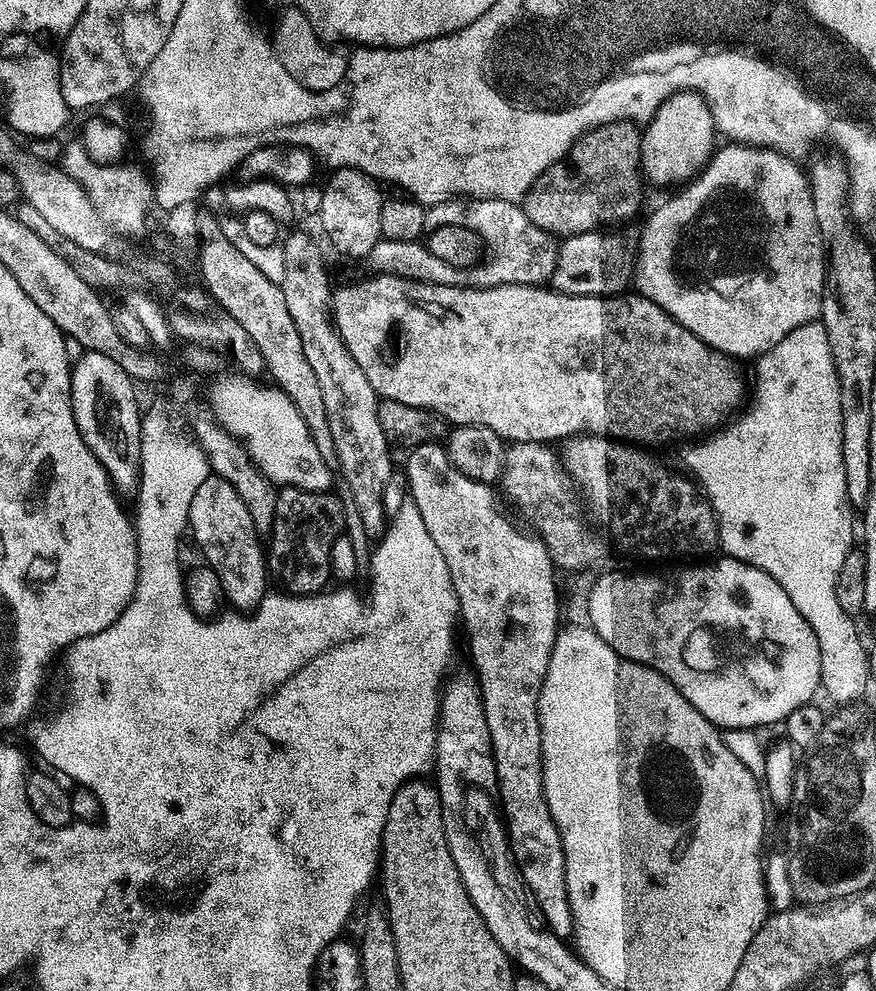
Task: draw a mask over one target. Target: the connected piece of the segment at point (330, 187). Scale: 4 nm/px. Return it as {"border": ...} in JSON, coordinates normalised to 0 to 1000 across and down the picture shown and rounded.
{"border":[[[385,170],[377,177],[377,182],[369,187],[369,198],[366,212],[363,217],[363,223],[366,224],[368,230],[376,242],[376,244],[390,256],[400,260],[409,260],[409,262],[417,261],[417,259],[424,254],[425,250],[428,249],[430,244],[436,240],[435,239],[435,210],[438,207],[438,196],[435,196],[434,190],[435,187],[428,183],[424,178],[420,178],[418,175],[410,173],[406,170]]]}

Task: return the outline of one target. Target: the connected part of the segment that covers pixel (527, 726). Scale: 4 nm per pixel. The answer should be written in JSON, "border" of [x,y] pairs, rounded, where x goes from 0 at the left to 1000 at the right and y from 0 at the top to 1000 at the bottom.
{"border":[[[501,447],[478,448],[476,452],[469,453],[466,460],[466,496],[470,499],[469,508],[477,515],[482,527],[486,527],[486,535],[491,535],[491,543],[500,550],[500,555],[505,563],[509,563],[509,575],[514,575],[516,584],[516,593],[521,596],[521,607],[523,610],[523,622],[534,636],[535,650],[539,652],[539,670],[541,681],[548,691],[548,703],[553,709],[553,719],[555,720],[555,733],[559,737],[559,749],[562,750],[562,764],[566,774],[566,797],[568,800],[568,811],[573,816],[574,826],[578,828],[578,839],[580,850],[584,857],[586,869],[598,888],[599,897],[605,905],[606,911],[614,919],[621,923],[620,931],[624,939],[634,945],[644,947],[653,939],[653,920],[651,919],[651,910],[648,909],[648,899],[646,898],[646,870],[644,869],[644,859],[639,849],[639,839],[632,829],[632,825],[626,816],[626,810],[621,804],[621,766],[619,765],[619,749],[616,748],[616,697],[621,691],[621,685],[628,672],[630,657],[635,651],[635,640],[642,633],[639,627],[639,601],[635,598],[636,574],[632,572],[628,559],[623,551],[611,540],[602,539],[597,541],[573,518],[566,514],[567,497],[561,491],[545,484],[532,482],[514,466],[510,455]]]}

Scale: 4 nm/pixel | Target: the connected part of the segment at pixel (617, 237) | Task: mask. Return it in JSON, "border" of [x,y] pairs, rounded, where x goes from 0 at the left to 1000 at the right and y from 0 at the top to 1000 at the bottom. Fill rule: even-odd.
{"border":[[[682,232],[664,237],[645,239],[636,249],[632,276],[629,277],[627,288],[631,294],[647,299],[700,299],[711,296],[720,286],[725,275],[728,242],[725,237],[696,236]]]}

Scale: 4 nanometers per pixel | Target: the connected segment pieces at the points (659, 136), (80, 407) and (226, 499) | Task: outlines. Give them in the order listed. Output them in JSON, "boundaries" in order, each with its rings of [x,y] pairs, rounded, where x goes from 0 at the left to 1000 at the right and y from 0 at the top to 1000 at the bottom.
{"boundaries":[[[[771,93],[760,99],[760,103],[756,103],[756,107],[751,107],[744,120],[734,126],[731,139],[734,181],[741,187],[784,187],[804,173],[818,145],[820,134],[811,107],[806,107],[806,103],[795,93]]],[[[97,354],[82,367],[82,413],[84,426],[107,462],[121,474],[134,497],[154,497],[160,490],[160,422],[161,409],[155,409],[156,388],[130,361]]],[[[239,478],[226,490],[215,516],[216,536],[228,551],[234,568],[249,579],[255,589],[259,608],[274,618],[285,618],[296,613],[305,600],[308,577],[305,572],[297,540],[291,535],[288,522],[279,506],[261,486]]]]}

